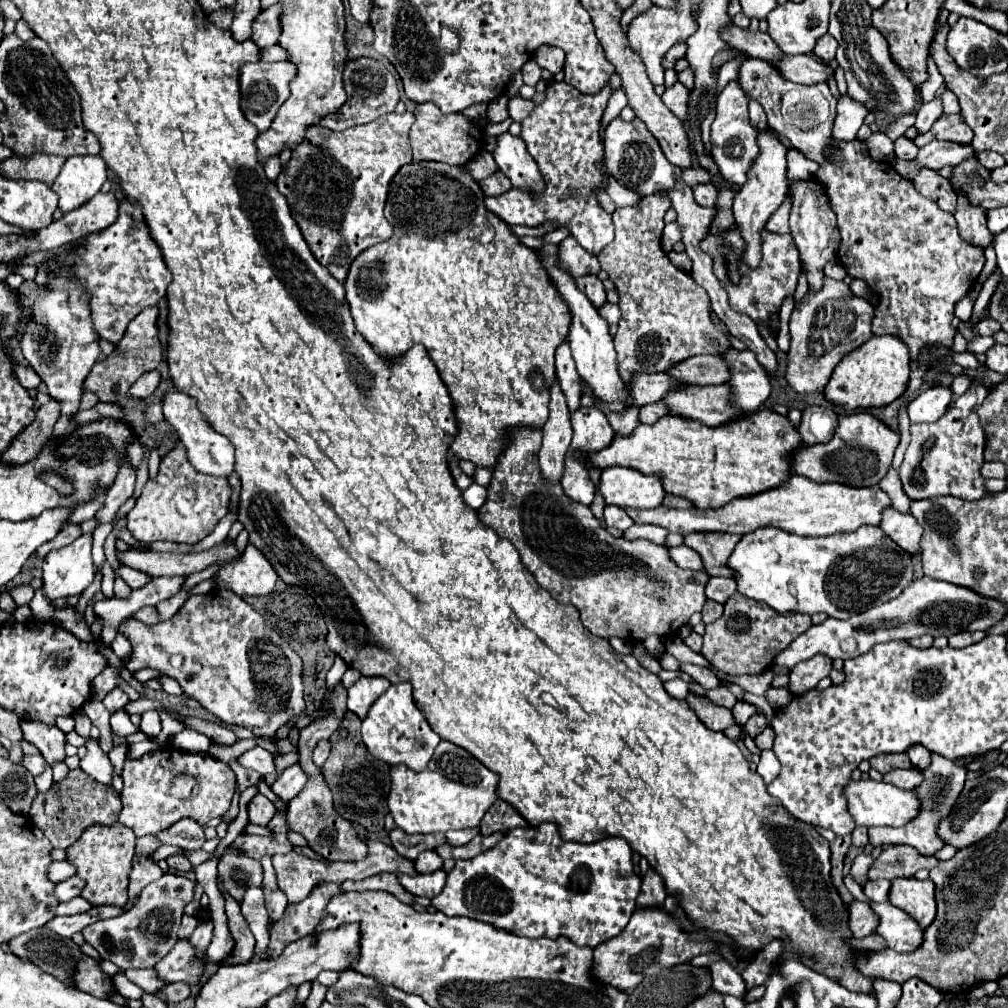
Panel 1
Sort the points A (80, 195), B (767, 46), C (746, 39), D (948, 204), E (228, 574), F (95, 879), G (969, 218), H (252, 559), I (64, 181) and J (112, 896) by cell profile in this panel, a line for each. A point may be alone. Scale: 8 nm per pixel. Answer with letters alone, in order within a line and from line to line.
A I
B C
D
E H
F J
G

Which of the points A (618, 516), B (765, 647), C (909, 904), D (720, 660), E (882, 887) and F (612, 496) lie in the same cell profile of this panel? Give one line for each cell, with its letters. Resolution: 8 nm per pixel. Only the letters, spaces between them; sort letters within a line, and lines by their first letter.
A
B D
C
E
F

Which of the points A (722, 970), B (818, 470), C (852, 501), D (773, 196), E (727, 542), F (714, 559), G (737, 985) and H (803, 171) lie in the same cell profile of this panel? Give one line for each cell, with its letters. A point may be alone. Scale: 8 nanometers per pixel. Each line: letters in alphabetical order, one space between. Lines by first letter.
A G
B
C
D
E F
H

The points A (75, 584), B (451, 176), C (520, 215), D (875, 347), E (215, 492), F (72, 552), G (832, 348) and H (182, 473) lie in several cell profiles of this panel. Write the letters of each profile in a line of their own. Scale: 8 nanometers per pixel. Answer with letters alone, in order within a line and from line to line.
A F
B
C
D
E H
G

